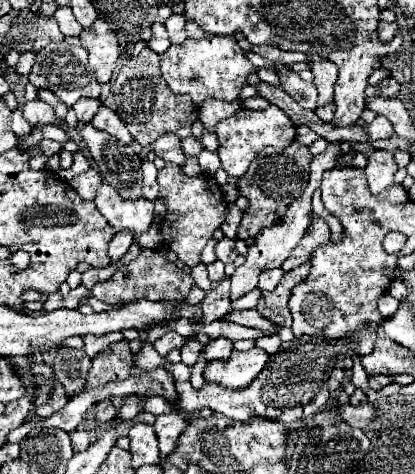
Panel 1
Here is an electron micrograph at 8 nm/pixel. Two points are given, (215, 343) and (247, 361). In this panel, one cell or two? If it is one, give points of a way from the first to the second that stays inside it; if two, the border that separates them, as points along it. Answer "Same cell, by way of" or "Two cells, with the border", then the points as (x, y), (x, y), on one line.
Two cells, with the border (207, 365), (215, 361), (220, 361), (223, 363), (227, 362), (229, 360), (229, 357), (232, 355), (232, 352), (235, 350)

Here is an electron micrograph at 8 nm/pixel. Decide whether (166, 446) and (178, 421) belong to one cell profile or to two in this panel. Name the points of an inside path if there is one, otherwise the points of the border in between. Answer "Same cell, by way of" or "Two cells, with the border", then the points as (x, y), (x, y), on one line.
Same cell, by way of (162, 438)

